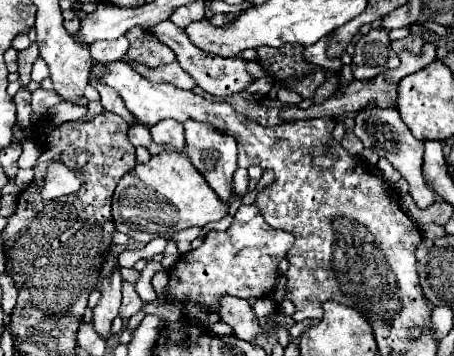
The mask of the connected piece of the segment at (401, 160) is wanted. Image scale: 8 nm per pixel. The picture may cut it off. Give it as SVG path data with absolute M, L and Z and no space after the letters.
M365 108L361 112L357 112L355 116L355 126L353 126L353 134L363 142L365 148L373 150L377 156L387 158L395 170L399 170L399 174L409 182L411 190L409 194L413 196L415 204L419 208L427 208L435 202L435 194L433 190L425 184L423 176L421 176L421 166L423 166L423 142L417 140L411 130L403 124L399 112L395 108Z

